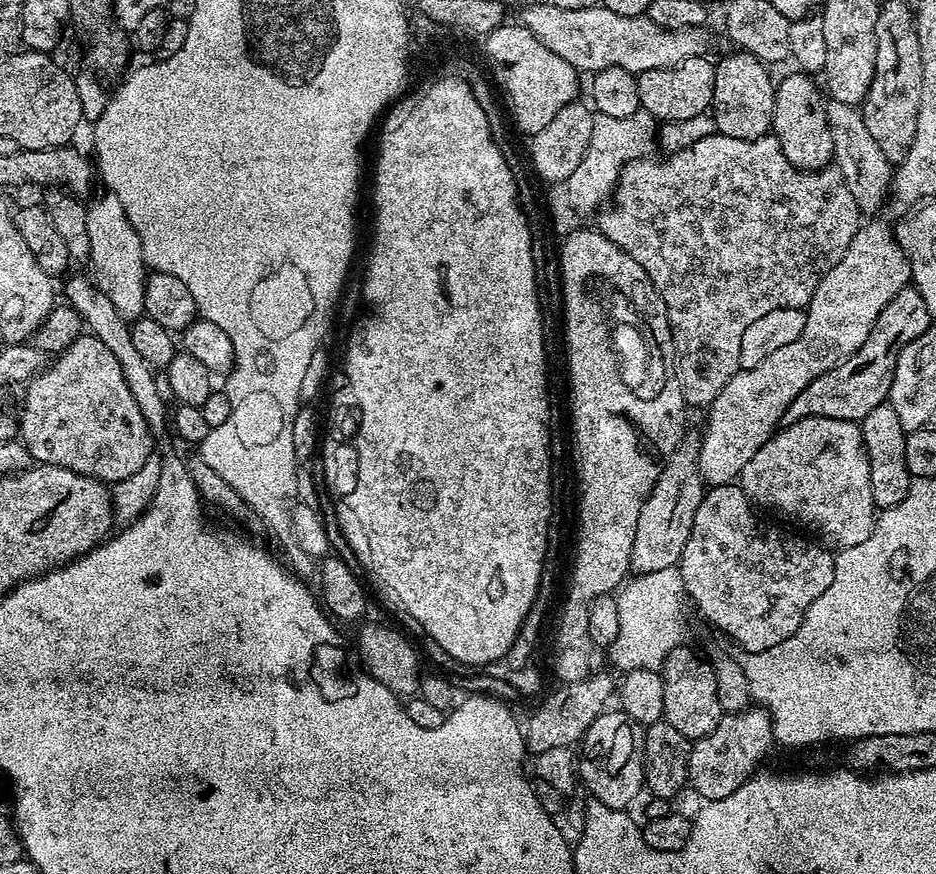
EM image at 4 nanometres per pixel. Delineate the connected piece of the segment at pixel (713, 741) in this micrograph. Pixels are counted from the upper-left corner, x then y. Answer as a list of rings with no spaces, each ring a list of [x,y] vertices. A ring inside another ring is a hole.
[[[749,706],[743,712],[721,715],[714,730],[701,740],[691,741],[688,784],[705,801],[734,794],[761,767],[768,747],[773,747],[772,719],[765,708]]]

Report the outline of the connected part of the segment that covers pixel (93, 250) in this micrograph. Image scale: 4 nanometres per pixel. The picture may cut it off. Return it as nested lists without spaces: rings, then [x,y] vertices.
[[[115,191],[100,196],[88,204],[86,231],[90,234],[90,254],[87,263],[92,264],[91,279],[106,297],[110,298],[118,313],[127,322],[144,315],[146,302],[146,265],[142,254],[142,242],[138,230],[130,226],[130,218],[122,208],[122,202]]]

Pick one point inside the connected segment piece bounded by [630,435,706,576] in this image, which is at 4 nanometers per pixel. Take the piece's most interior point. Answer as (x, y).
(668, 513)

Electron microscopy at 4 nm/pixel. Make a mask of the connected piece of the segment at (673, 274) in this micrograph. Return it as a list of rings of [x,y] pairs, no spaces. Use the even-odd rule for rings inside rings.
[[[713,134],[699,138],[698,142],[694,142],[688,149],[670,152],[660,158],[661,160],[641,158],[628,161],[620,171],[616,191],[613,192],[610,203],[595,217],[597,220],[594,224],[603,236],[614,242],[614,246],[626,250],[626,254],[630,254],[630,258],[634,258],[634,262],[638,262],[638,266],[646,270],[650,282],[654,282],[668,311],[668,325],[676,347],[676,366],[684,403],[688,406],[707,406],[714,402],[714,398],[718,398],[718,394],[722,394],[722,386],[726,386],[726,382],[730,382],[730,378],[734,378],[734,374],[740,371],[742,334],[746,334],[746,329],[758,318],[770,314],[770,310],[807,309],[814,290],[818,290],[820,279],[834,266],[838,266],[838,258],[846,254],[846,246],[850,246],[854,234],[858,234],[862,213],[858,202],[854,202],[854,194],[850,194],[850,186],[846,186],[846,178],[842,178],[842,170],[835,166],[820,168],[816,172],[804,172],[801,168],[795,168],[786,159],[786,154],[782,154],[782,146],[778,146],[775,136],[771,134],[757,140]]]

